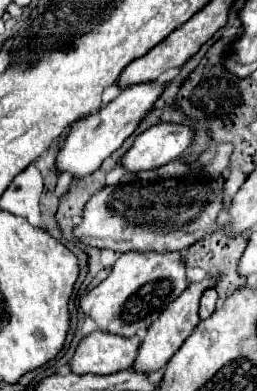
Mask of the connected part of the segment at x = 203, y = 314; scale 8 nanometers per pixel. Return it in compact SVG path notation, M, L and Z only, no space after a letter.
M206 290L202 300L200 300L200 318L206 320L208 316L212 316L212 312L216 310L216 300L218 300L218 294L216 290Z

